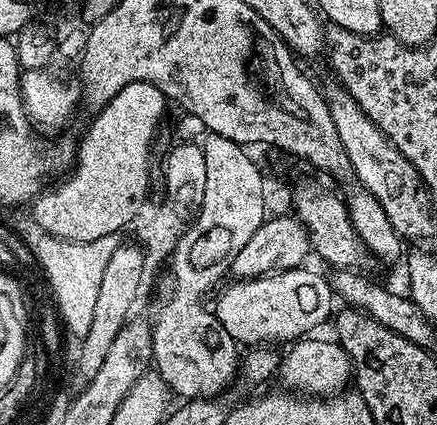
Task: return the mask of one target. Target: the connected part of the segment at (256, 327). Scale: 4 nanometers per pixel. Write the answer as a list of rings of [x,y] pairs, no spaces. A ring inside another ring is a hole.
[[[309,267],[284,269],[266,277],[241,279],[232,282],[219,297],[213,311],[217,321],[234,341],[247,347],[257,347],[285,341],[292,343],[317,329],[335,313],[333,286]]]

